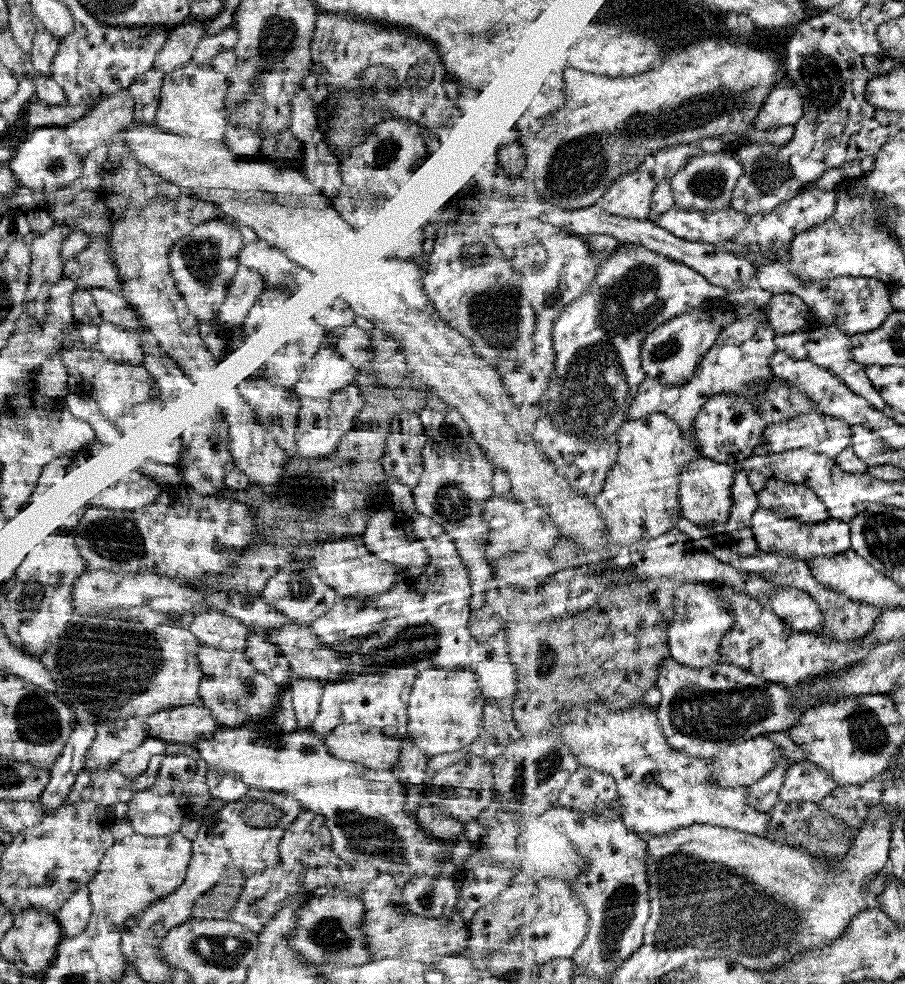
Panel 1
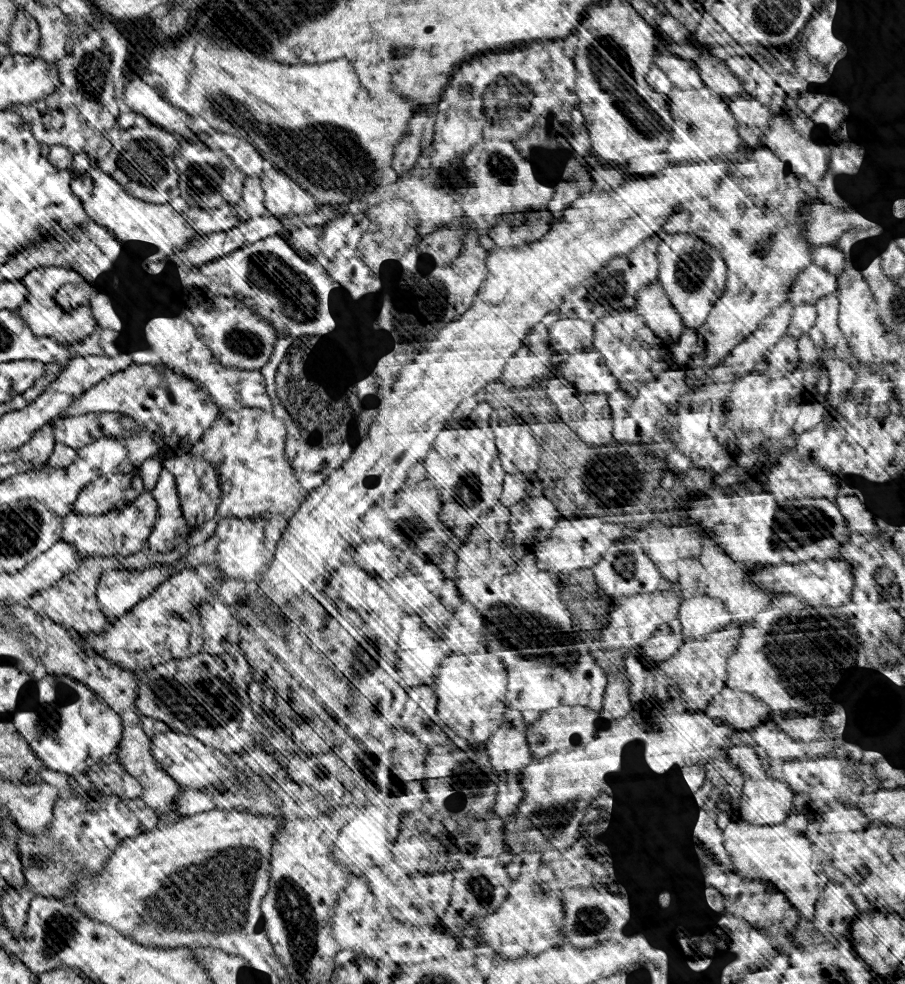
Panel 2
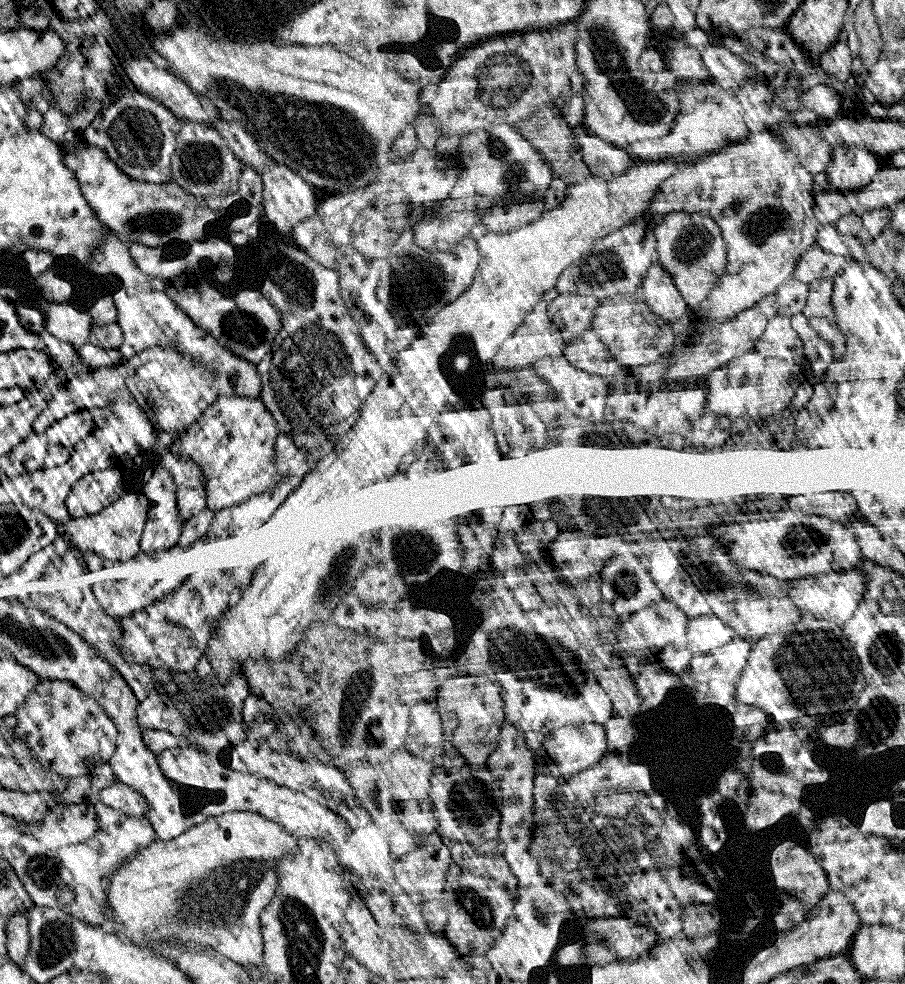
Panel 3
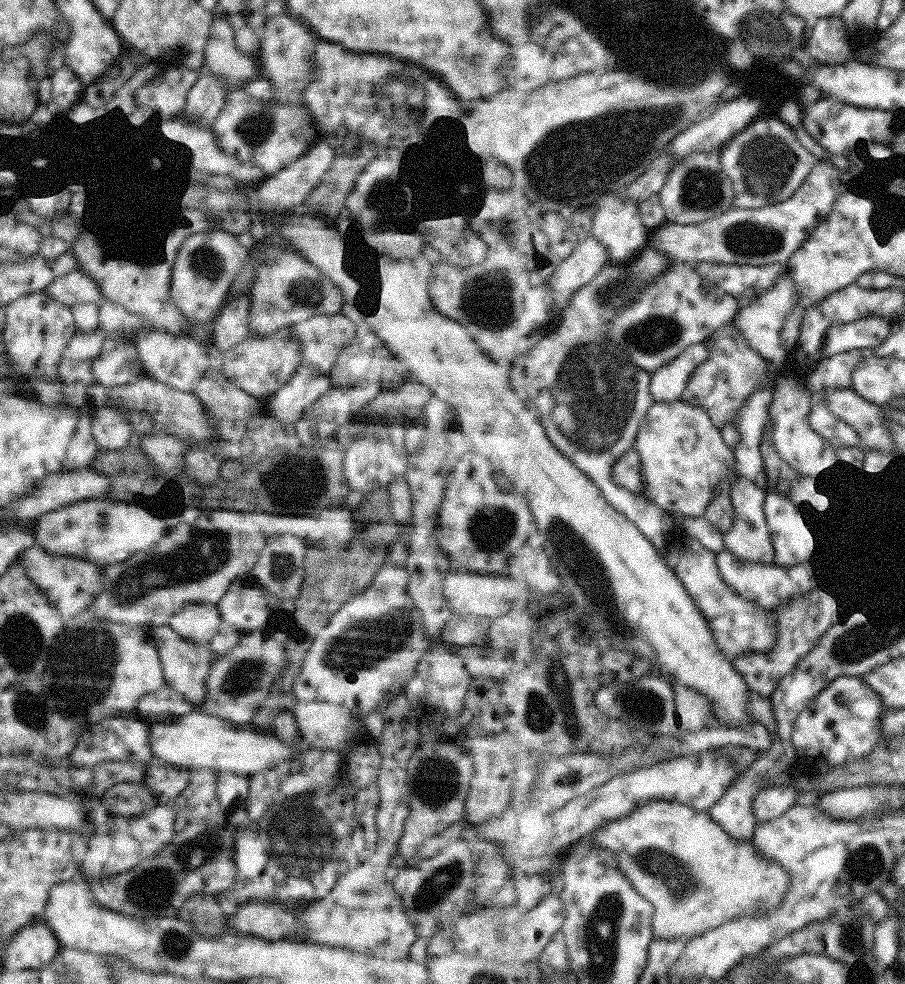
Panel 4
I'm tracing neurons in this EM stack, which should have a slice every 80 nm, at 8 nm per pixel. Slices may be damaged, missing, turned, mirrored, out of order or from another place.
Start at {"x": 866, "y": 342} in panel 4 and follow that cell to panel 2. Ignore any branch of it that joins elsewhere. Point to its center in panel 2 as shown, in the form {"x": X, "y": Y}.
{"x": 47, "y": 320}

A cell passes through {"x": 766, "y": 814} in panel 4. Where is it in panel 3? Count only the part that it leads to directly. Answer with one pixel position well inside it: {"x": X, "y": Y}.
{"x": 119, "y": 797}

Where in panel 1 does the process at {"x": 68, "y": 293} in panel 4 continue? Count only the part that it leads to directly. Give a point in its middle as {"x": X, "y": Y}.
{"x": 92, "y": 268}

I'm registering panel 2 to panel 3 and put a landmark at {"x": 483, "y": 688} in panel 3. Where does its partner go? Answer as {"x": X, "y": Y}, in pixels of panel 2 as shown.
{"x": 480, "y": 666}

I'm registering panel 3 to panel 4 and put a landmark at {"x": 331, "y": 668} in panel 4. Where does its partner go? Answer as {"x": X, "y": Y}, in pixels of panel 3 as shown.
{"x": 576, "y": 687}

